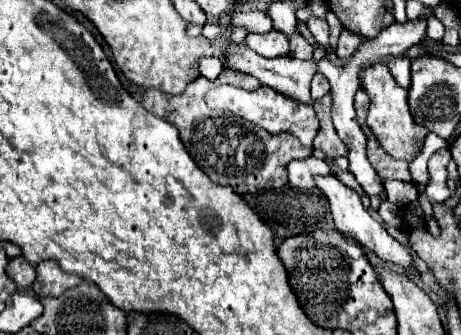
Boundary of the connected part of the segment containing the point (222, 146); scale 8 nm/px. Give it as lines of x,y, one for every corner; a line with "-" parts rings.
199,76
179,96
165,94
161,90
145,90
141,106
179,130
181,142
185,144
187,152
215,184
231,186
237,194
257,194
287,186
287,164
291,160
313,156
313,148
303,146
299,140
295,140
295,136
269,134
263,128
241,120
217,124
203,100
207,90
209,80

